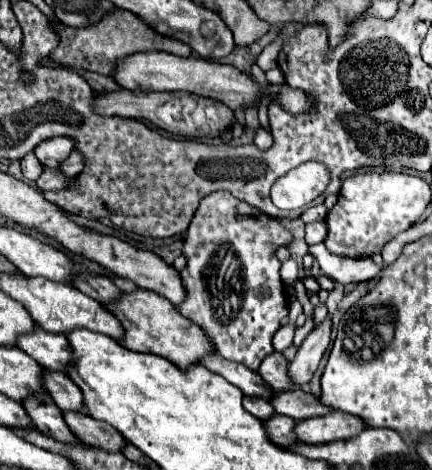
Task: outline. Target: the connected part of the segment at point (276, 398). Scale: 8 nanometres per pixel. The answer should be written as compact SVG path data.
M294 388L294 390L274 394L270 398L270 404L272 404L276 414L288 416L288 418L294 418L294 420L324 416L326 412L330 412L330 408L318 404L316 396L312 396L310 392L304 392L302 388Z

